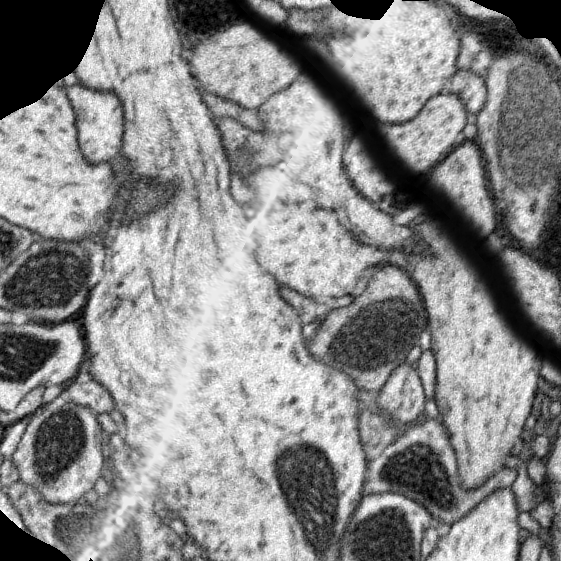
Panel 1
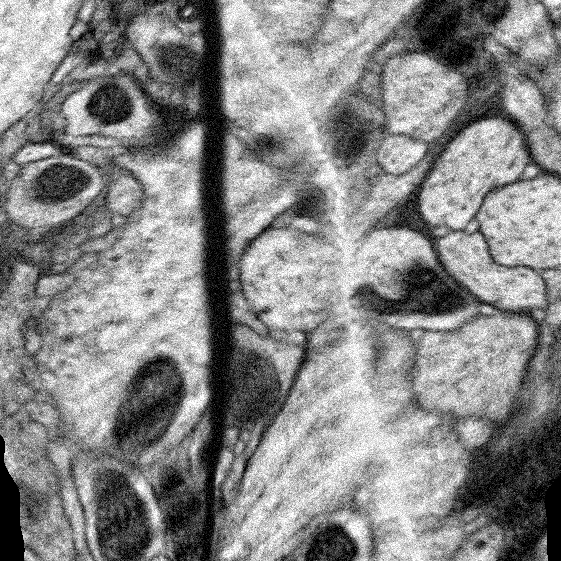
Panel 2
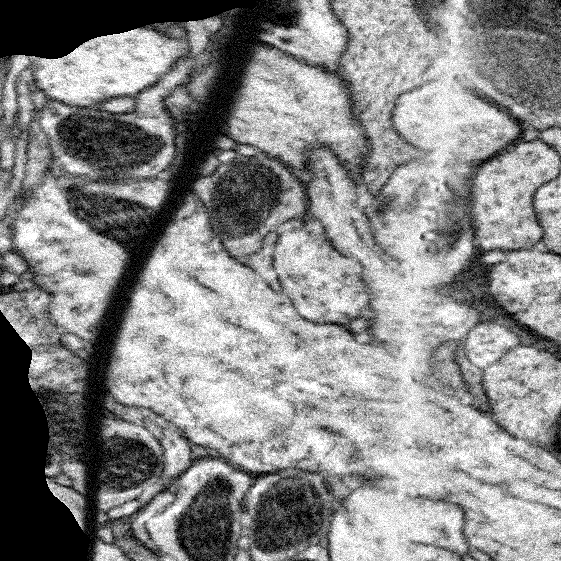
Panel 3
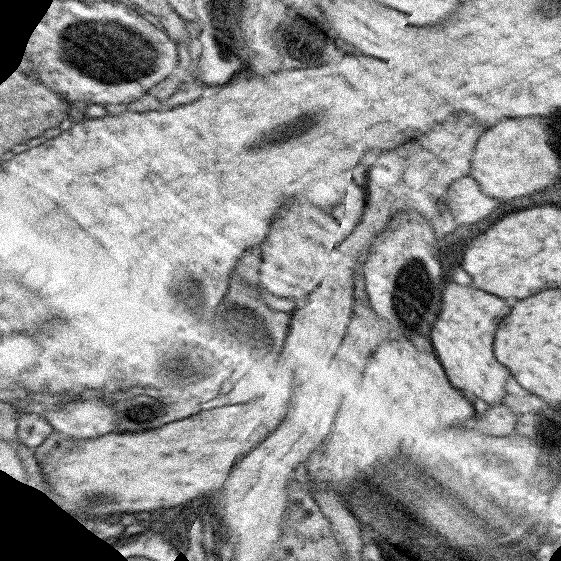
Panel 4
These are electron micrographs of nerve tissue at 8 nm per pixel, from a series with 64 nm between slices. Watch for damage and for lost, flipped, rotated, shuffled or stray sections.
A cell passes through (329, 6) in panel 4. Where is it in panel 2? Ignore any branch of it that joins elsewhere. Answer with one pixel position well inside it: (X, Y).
(297, 4)

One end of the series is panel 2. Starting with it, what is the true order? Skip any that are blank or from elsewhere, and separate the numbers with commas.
2, 1, 3, 4

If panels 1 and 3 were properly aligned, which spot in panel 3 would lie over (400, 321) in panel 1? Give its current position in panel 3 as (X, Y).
(255, 177)

